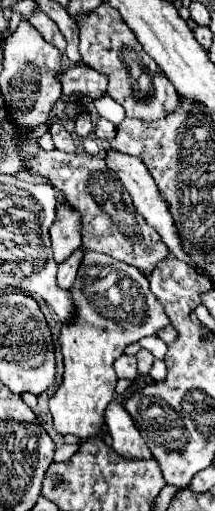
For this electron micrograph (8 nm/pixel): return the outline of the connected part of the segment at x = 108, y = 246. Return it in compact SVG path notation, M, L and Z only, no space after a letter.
M38 149L38 153L24 159L24 163L30 175L46 177L52 187L62 193L70 207L82 215L82 247L124 261L140 269L144 275L150 275L154 265L168 255L168 247L162 243L160 235L146 223L146 219L136 211L130 193L126 191L126 187L122 187L122 183L118 183L118 175L114 175L106 167L104 155L68 155L56 149Z

